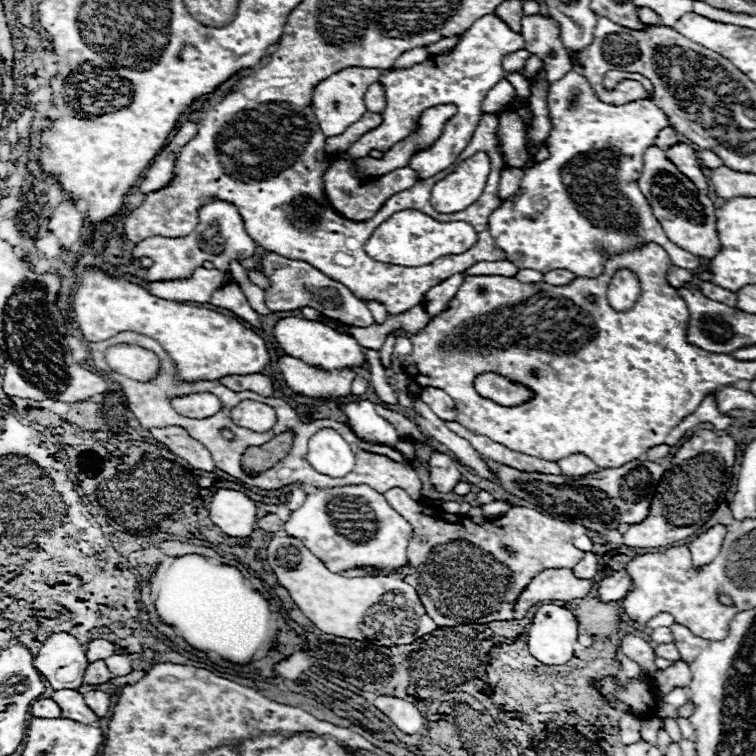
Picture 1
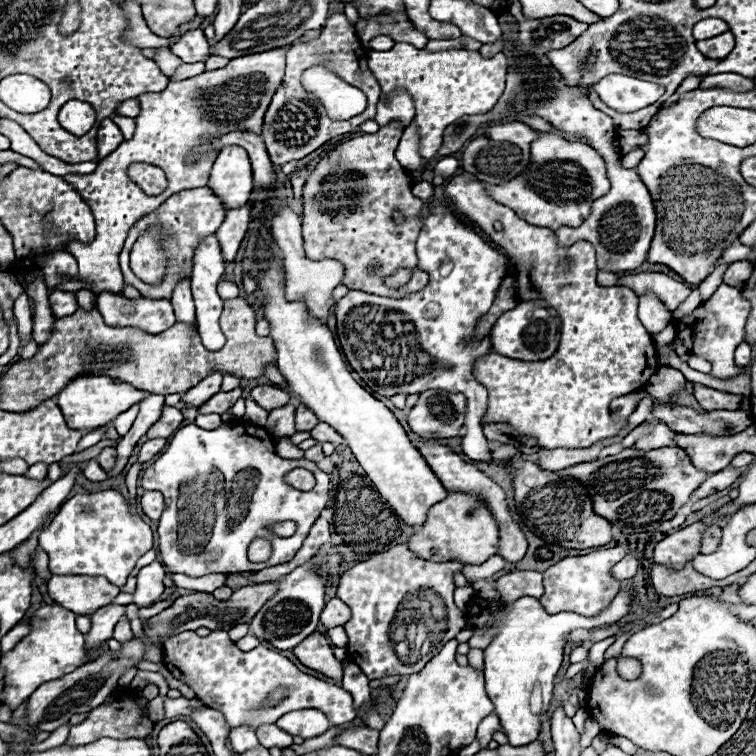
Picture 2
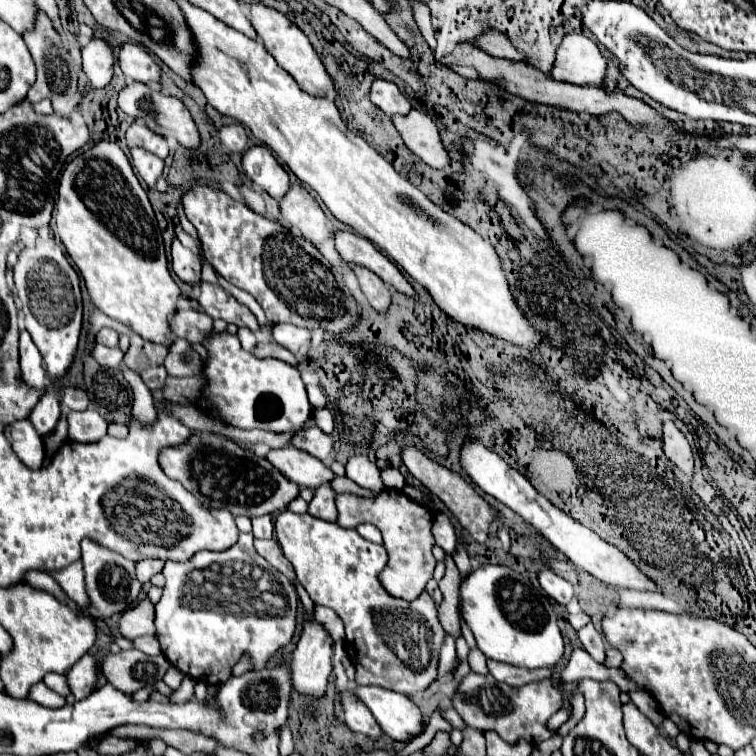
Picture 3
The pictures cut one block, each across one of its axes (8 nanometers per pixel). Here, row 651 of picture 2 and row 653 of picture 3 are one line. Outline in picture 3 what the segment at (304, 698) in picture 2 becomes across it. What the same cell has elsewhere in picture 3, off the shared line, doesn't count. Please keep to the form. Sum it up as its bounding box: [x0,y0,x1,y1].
[154,534,298,686]

